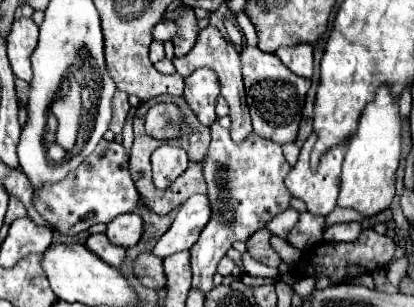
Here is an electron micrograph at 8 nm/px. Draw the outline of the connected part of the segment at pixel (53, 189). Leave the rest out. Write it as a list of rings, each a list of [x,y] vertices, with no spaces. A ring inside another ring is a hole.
[[[102,140],[94,154],[90,154],[76,170],[72,170],[60,182],[44,182],[34,190],[32,204],[40,216],[60,234],[76,236],[94,224],[110,222],[120,214],[140,210],[140,194],[128,172],[128,156],[118,142]]]

